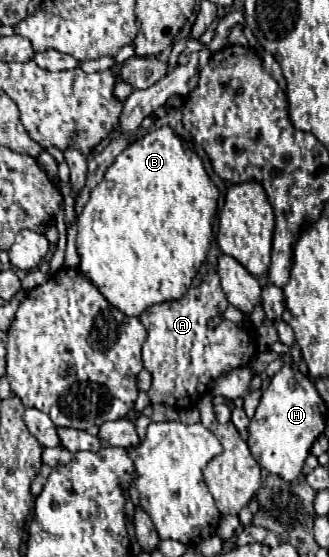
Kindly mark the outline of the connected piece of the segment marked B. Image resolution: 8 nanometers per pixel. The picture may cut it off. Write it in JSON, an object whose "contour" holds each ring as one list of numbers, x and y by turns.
{"contour":[[162,126,154,132,148,132,142,140,140,138,134,140,122,154,118,154,114,164,106,170,104,180,90,192,90,200,84,206,84,212,78,216,78,238,76,238,76,246,78,246,78,254,80,254,78,268,80,268,80,272,84,272,84,276,88,276,92,280,92,284,96,284,96,288,104,294,104,298,112,306,116,306,120,312,124,312,126,316,140,316,152,304,178,300,180,296,184,296,184,292,192,284,192,278,196,276,198,268,206,260,206,254,210,248,210,236,212,236,212,220,216,214,216,202,218,202,218,188,206,174,200,156,188,146,188,142,182,136,178,136,170,126]]}

